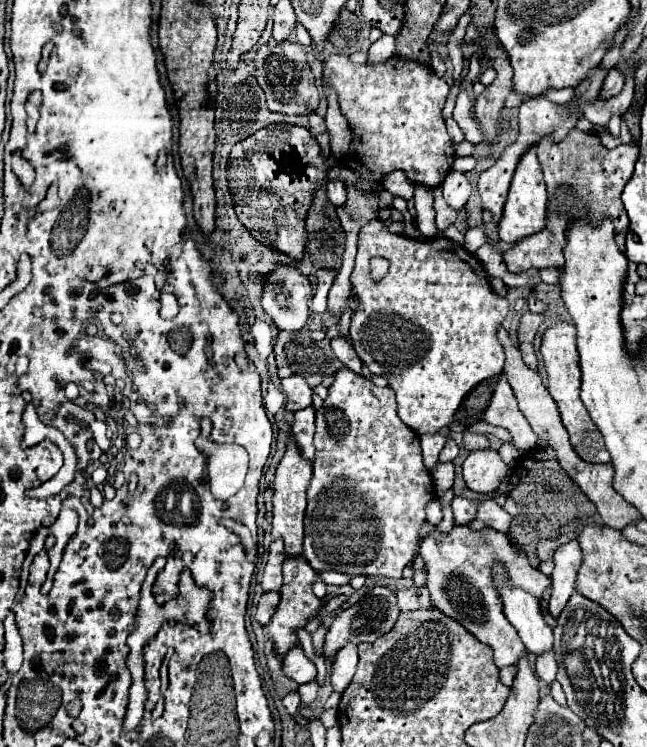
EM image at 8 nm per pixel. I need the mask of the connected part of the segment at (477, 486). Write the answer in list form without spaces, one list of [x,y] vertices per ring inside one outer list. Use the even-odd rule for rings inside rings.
[[[492,448],[470,452],[462,468],[462,478],[466,486],[478,494],[488,494],[496,490],[508,472],[508,466],[500,458],[498,450]]]

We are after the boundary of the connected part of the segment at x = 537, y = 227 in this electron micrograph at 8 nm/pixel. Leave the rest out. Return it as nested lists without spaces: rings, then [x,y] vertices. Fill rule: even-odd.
[[[530,148],[520,158],[516,174],[514,174],[512,184],[510,184],[508,200],[506,200],[502,218],[498,222],[498,236],[500,236],[500,240],[508,242],[508,244],[516,244],[516,242],[520,242],[526,236],[532,236],[532,234],[544,230],[546,228],[546,206],[548,206],[548,194],[546,194],[540,162],[536,158],[536,148]]]

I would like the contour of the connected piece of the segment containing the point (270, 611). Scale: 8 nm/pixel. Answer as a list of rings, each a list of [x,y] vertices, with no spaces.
[[[264,592],[260,602],[258,602],[258,606],[256,606],[256,614],[254,614],[256,622],[266,626],[272,620],[278,602],[280,602],[280,594],[278,592]]]

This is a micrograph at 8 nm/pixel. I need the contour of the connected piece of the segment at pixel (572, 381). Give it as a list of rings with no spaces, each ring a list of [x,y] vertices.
[[[558,322],[556,326],[548,328],[546,334],[544,334],[540,352],[542,352],[544,368],[548,372],[548,392],[550,392],[550,396],[558,404],[558,410],[560,410],[564,428],[570,434],[572,446],[576,448],[576,452],[586,462],[594,462],[594,464],[610,462],[610,454],[604,448],[602,436],[598,434],[598,428],[594,426],[594,422],[590,422],[590,416],[586,414],[586,408],[582,406],[582,400],[580,400],[580,364],[578,364],[578,350],[576,350],[574,326],[566,324],[566,322]]]

